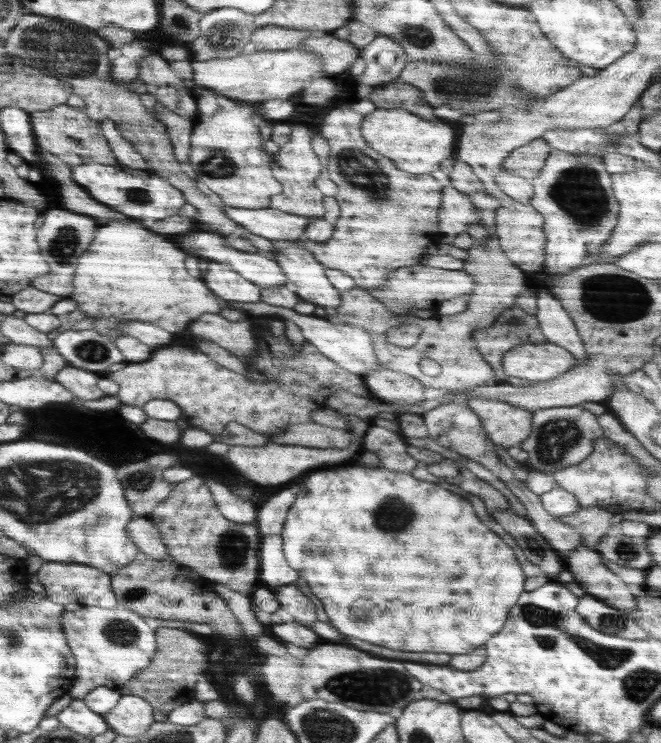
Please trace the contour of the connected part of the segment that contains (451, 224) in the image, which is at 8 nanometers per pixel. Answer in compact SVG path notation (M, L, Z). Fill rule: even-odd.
M446 188L442 192L442 208L440 208L440 230L444 234L458 235L466 232L471 224L481 222L478 208L470 204L466 194L454 194L454 188Z

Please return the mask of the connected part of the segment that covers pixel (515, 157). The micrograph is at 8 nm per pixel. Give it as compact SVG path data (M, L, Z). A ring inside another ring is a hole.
M542 137L536 138L520 148L515 148L504 159L503 168L531 180L538 176L551 151L552 146L548 146Z

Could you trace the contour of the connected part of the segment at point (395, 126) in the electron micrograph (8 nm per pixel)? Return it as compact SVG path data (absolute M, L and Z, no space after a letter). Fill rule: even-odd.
M376 107L374 112L364 116L362 136L370 148L393 160L400 170L410 174L430 174L454 152L454 130L440 120L424 120L403 108Z

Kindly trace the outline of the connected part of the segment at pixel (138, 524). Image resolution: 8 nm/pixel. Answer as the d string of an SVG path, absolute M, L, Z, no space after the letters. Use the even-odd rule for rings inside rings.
M134 516L127 524L127 531L139 552L155 560L170 558L166 545L161 541L157 525L146 516Z

